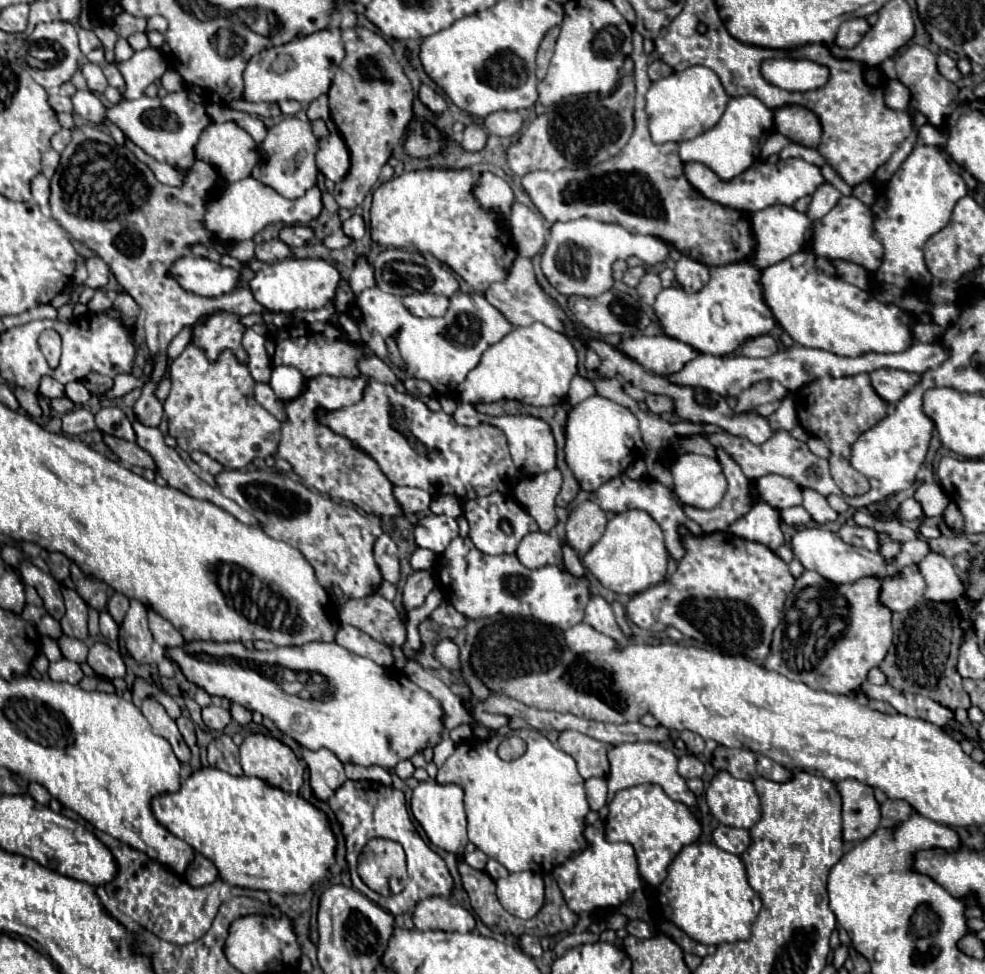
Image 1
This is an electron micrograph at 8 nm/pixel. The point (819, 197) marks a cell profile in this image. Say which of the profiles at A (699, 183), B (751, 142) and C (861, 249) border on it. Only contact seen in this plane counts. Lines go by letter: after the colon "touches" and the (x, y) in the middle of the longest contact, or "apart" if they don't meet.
A: touches (818, 187)
B: apart
C: touches (829, 210)

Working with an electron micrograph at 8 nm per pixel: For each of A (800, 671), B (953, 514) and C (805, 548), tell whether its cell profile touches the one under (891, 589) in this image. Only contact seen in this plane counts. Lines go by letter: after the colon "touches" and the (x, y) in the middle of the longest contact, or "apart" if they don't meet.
A: touches (880, 600)
B: apart
C: touches (894, 575)

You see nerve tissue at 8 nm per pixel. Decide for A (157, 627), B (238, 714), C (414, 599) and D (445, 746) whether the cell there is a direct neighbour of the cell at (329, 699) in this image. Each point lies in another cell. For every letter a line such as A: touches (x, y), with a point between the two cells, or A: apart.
A: touches (175, 646)
B: touches (241, 706)
C: apart
D: touches (441, 740)

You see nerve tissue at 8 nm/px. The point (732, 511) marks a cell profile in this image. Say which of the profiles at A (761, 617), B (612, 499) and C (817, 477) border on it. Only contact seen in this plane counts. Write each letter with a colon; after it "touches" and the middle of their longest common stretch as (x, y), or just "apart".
A: touches (715, 531)
B: touches (692, 520)
C: touches (736, 464)

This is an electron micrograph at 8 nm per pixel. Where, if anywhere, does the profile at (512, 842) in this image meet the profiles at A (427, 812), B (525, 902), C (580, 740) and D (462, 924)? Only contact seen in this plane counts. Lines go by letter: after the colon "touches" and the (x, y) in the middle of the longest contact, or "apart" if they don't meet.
A: touches (463, 803)
B: touches (525, 870)
C: touches (572, 758)
D: apart

